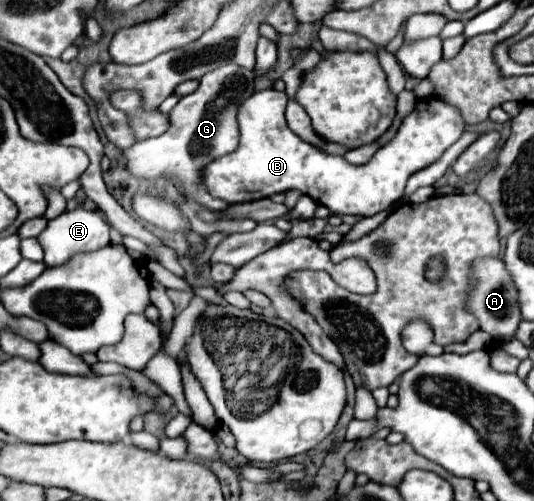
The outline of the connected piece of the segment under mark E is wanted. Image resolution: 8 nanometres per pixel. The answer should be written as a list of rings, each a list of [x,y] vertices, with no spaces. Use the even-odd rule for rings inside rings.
[[[76,208],[76,210],[68,210],[64,214],[60,214],[58,218],[50,220],[46,230],[38,236],[38,242],[44,248],[44,264],[58,266],[58,264],[66,262],[66,258],[70,258],[70,254],[98,250],[98,248],[110,244],[110,226],[102,218],[102,214],[90,212],[84,208]]]

